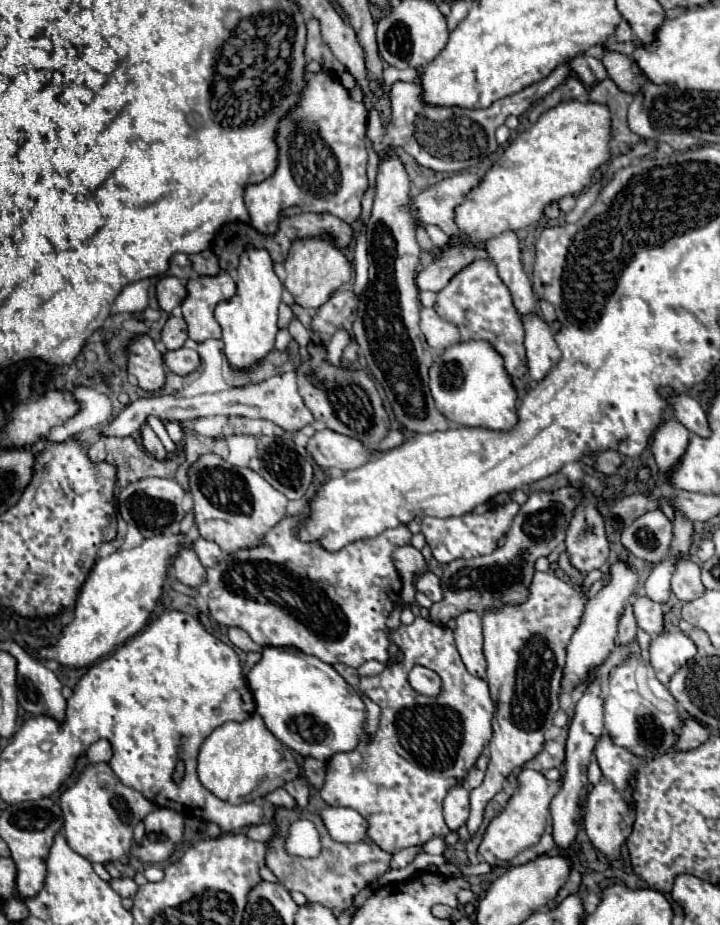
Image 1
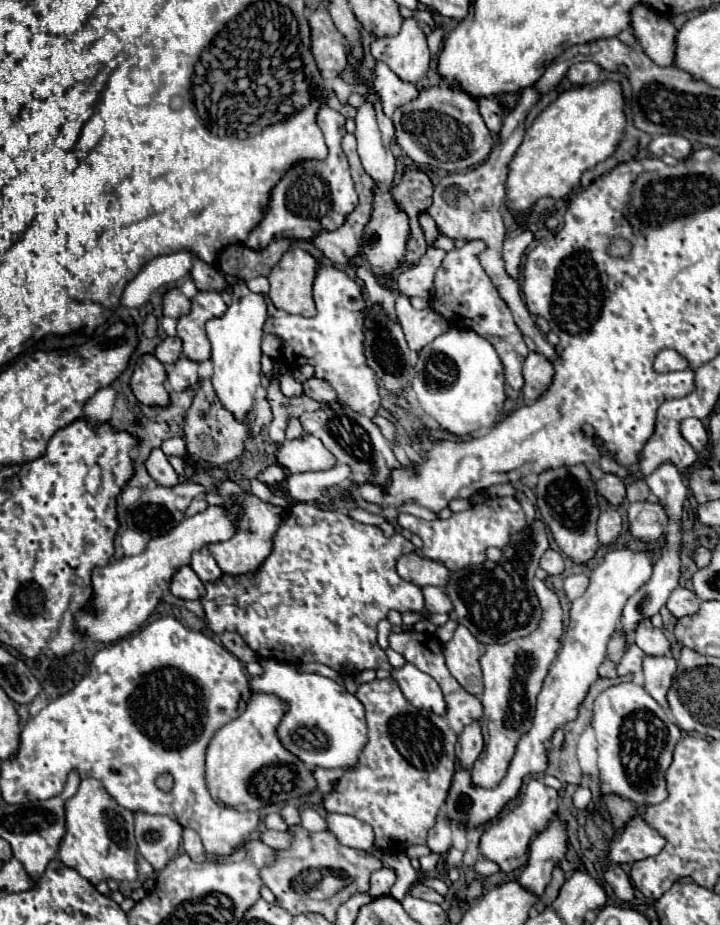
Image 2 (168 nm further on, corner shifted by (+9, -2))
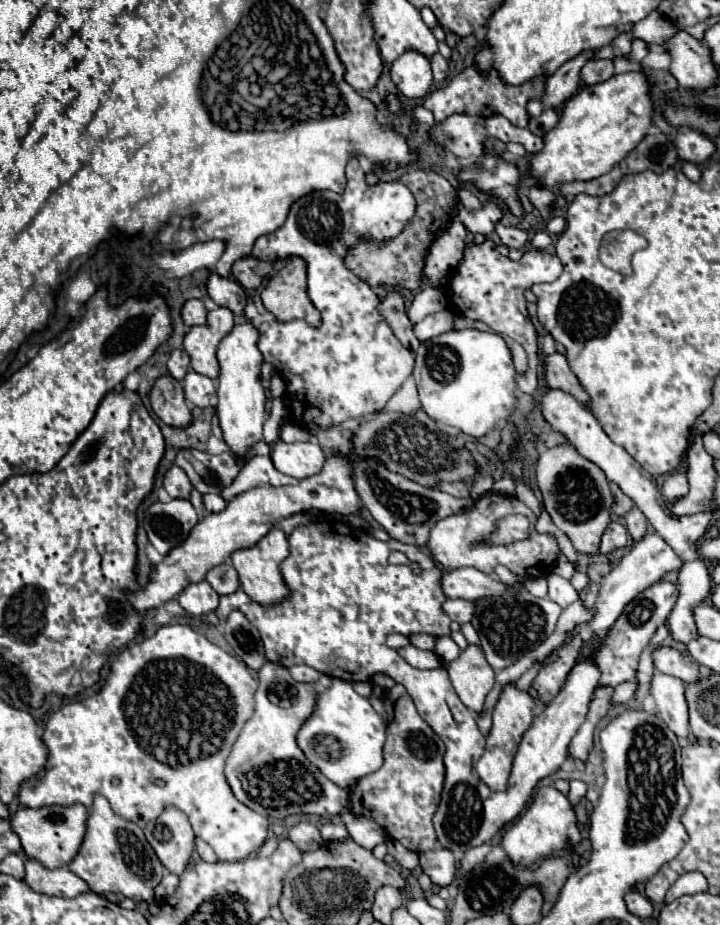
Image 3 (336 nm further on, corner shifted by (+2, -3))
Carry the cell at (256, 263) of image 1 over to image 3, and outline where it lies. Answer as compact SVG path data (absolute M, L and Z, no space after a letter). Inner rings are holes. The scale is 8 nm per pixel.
M244 319L244 323L234 325L234 329L222 339L218 349L218 361L220 361L218 421L222 429L222 439L238 461L244 461L248 449L262 439L262 425L266 421L266 411L264 411L266 391L260 379L262 353L258 351L256 341L258 341L256 327Z

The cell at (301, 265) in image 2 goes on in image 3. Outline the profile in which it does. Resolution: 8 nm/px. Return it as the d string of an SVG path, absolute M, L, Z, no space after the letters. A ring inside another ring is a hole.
M300 257L286 259L260 297L276 321L302 319L312 327L320 327L320 313L306 295L306 263Z

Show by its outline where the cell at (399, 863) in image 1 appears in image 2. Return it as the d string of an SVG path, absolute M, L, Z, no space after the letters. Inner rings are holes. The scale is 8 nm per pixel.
M383 866L383 868L379 868L377 872L373 872L369 894L371 894L373 898L387 896L389 890L391 890L391 886L393 886L393 882L395 882L395 872L393 872L391 868Z

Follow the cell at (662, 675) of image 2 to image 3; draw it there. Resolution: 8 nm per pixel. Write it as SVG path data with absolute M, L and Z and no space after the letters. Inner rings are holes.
M654 671L650 693L658 705L660 717L664 723L676 733L680 741L686 741L690 735L688 729L688 705L684 697L684 685L680 679L664 675L660 671Z

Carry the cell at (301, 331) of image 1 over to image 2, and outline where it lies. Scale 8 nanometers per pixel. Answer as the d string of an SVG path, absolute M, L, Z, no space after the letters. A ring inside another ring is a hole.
M317 376L309 378L303 382L303 388L305 388L305 394L317 402L333 402L337 400L337 392L333 392L331 384L327 380L321 380Z

